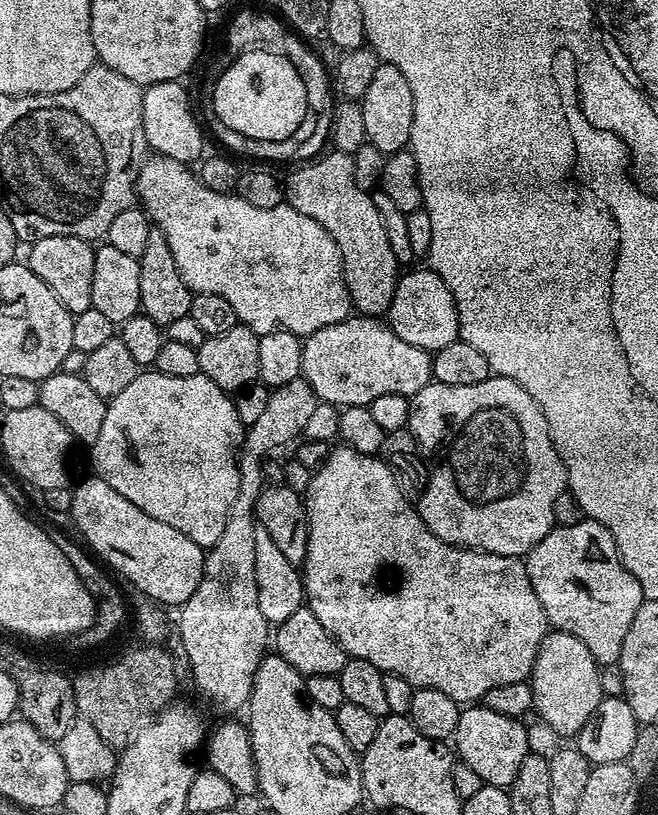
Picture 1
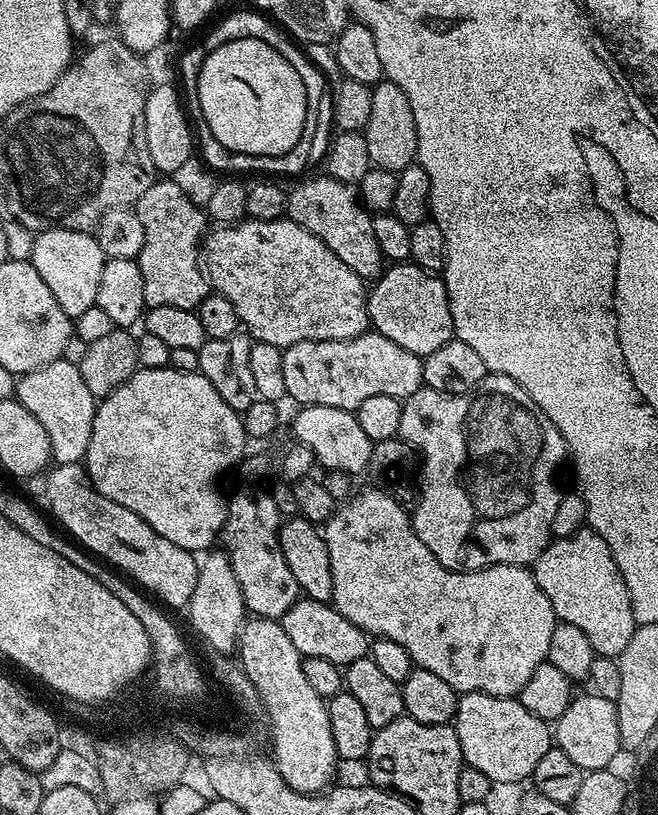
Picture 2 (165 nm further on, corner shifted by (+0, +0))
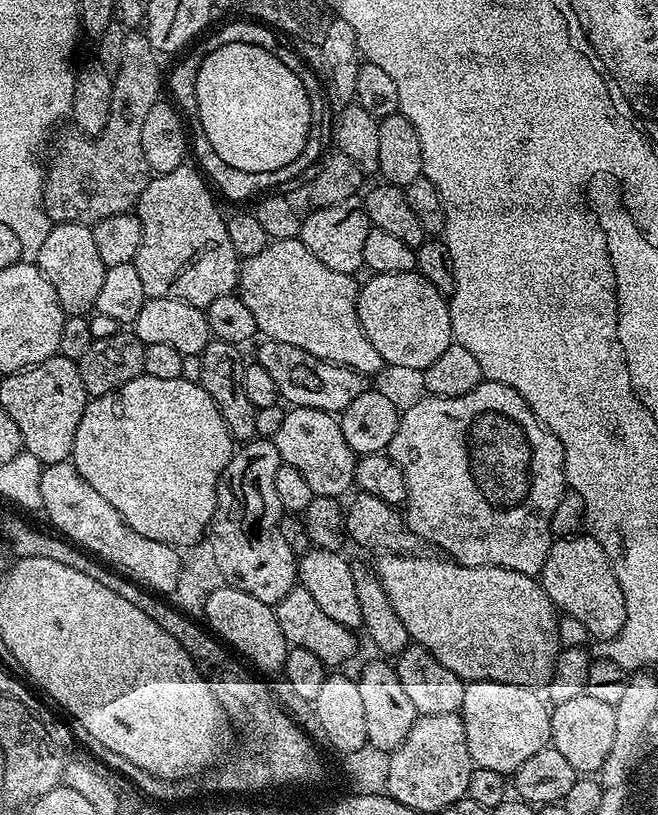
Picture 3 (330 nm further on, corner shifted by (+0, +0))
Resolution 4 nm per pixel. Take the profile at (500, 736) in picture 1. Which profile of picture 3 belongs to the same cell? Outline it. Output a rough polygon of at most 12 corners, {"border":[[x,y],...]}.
{"border":[[465,683],[458,715],[478,768],[514,774],[549,747],[535,688]]}

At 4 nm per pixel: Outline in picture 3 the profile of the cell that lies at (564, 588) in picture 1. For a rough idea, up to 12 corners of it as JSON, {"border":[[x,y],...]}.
{"border":[[593,536],[557,539],[538,579],[552,605],[607,642],[626,598]]}

